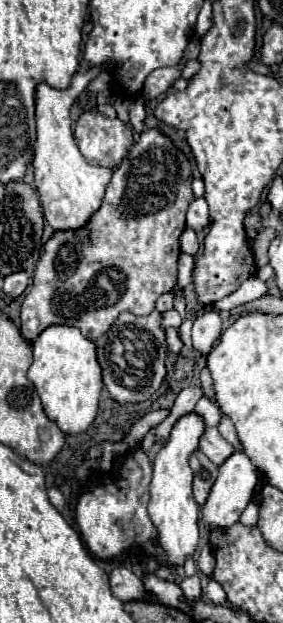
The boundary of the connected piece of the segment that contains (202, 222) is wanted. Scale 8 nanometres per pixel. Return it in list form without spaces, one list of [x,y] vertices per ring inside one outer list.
[[[194,199],[188,207],[188,213],[186,213],[186,225],[190,225],[196,233],[201,232],[210,224],[210,216],[208,205],[206,205],[206,199]]]

